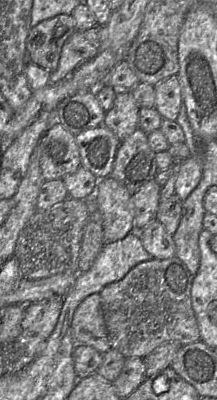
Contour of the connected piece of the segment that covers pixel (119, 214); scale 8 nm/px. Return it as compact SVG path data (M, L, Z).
M111 176L100 179L94 199L103 218L105 244L124 238L133 229L131 193Z

